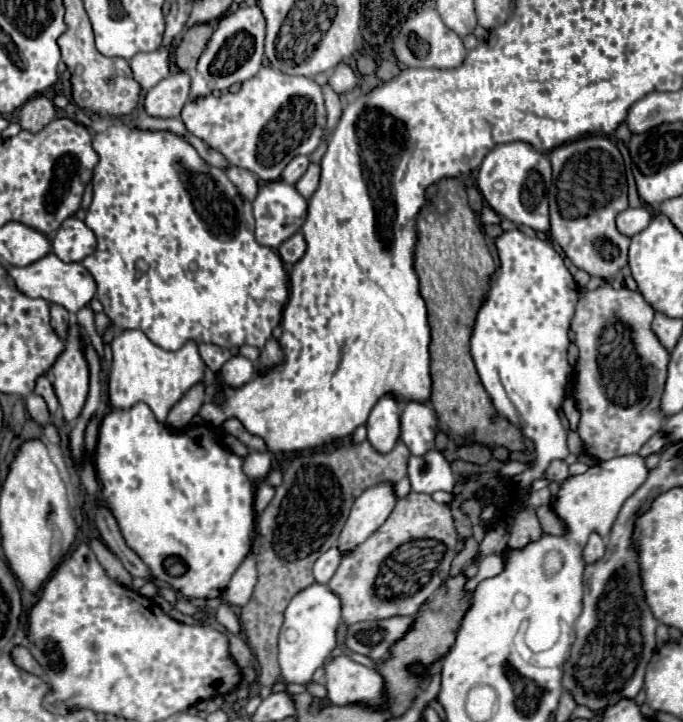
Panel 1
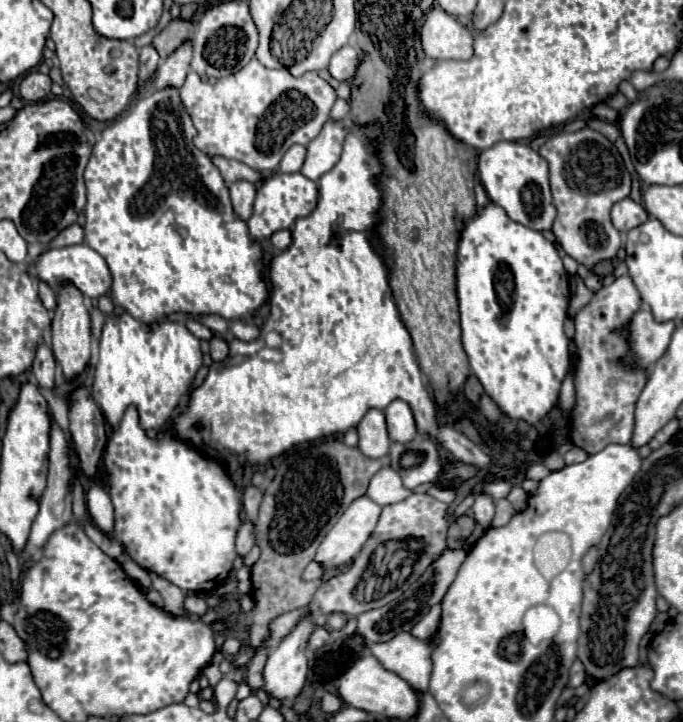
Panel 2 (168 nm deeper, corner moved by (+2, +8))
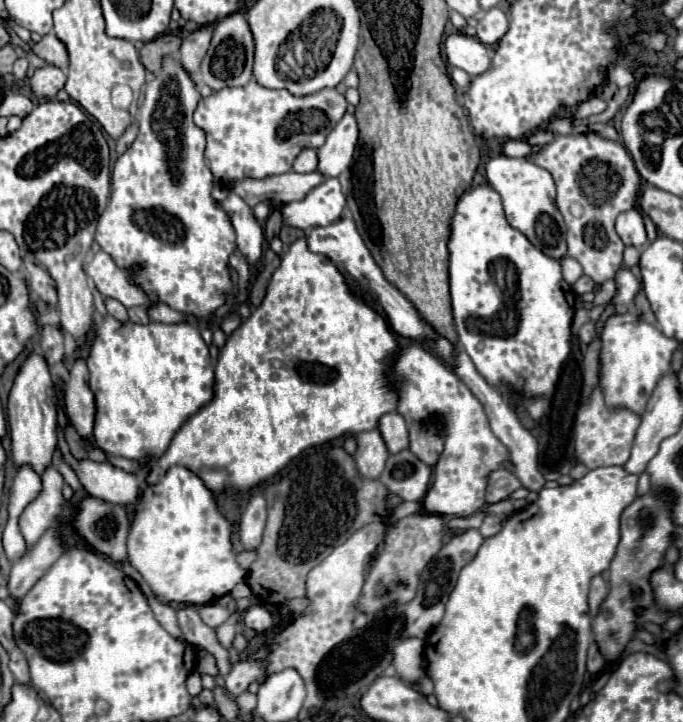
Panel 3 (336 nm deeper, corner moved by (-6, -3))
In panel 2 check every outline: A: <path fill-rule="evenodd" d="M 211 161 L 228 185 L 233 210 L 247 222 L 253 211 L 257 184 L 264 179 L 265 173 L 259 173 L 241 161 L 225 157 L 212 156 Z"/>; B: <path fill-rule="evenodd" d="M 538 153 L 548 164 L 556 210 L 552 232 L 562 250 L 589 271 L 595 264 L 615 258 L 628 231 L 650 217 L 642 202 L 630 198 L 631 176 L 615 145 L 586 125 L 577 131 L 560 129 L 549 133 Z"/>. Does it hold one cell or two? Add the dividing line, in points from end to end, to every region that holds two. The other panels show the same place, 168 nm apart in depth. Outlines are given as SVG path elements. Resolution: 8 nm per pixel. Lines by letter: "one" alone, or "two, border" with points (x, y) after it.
A: two, border (256, 185), (249, 180), (239, 179), (228, 186)
B: two, border (629, 197), (622, 198), (610, 209), (610, 220), (623, 236)

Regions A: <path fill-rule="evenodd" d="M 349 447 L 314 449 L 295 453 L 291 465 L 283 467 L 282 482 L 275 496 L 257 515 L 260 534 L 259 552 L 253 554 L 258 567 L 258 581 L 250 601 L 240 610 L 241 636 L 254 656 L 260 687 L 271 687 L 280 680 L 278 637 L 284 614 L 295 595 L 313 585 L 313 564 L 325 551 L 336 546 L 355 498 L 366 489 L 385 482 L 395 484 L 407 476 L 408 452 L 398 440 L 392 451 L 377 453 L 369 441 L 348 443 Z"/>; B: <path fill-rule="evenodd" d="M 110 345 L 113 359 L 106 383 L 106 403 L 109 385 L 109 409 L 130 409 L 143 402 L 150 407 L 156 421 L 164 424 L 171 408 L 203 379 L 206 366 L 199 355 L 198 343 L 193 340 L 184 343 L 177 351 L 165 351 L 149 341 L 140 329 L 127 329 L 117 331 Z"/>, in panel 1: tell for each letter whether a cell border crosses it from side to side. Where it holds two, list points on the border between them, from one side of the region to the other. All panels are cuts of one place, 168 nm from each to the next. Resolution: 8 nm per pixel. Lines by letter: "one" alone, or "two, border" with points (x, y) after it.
A: one
B: one

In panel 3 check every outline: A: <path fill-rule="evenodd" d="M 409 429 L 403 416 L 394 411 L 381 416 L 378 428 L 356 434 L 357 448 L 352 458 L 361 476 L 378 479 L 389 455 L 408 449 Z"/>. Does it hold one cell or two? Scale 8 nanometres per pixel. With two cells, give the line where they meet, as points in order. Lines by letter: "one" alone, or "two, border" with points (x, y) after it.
A: two, border (378, 428), (380, 436), (390, 454)

